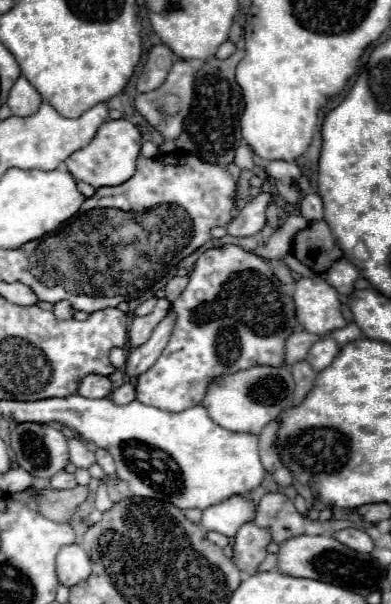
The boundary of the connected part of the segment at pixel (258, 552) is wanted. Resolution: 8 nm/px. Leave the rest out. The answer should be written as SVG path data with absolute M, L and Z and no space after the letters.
M253 523L241 525L241 529L235 535L233 543L233 561L239 569L247 571L249 575L257 573L257 565L265 559L267 551L265 547L269 545L271 537L269 531L255 527Z

